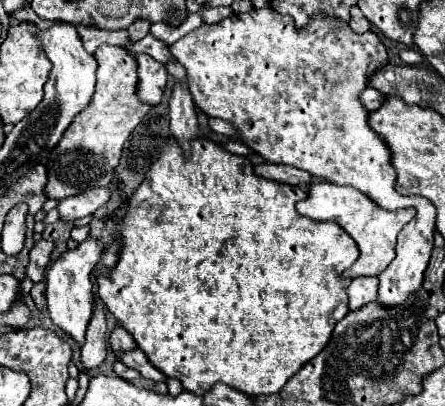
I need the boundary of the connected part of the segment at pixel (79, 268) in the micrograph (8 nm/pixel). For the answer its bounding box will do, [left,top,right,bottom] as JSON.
[46,236,104,344]

